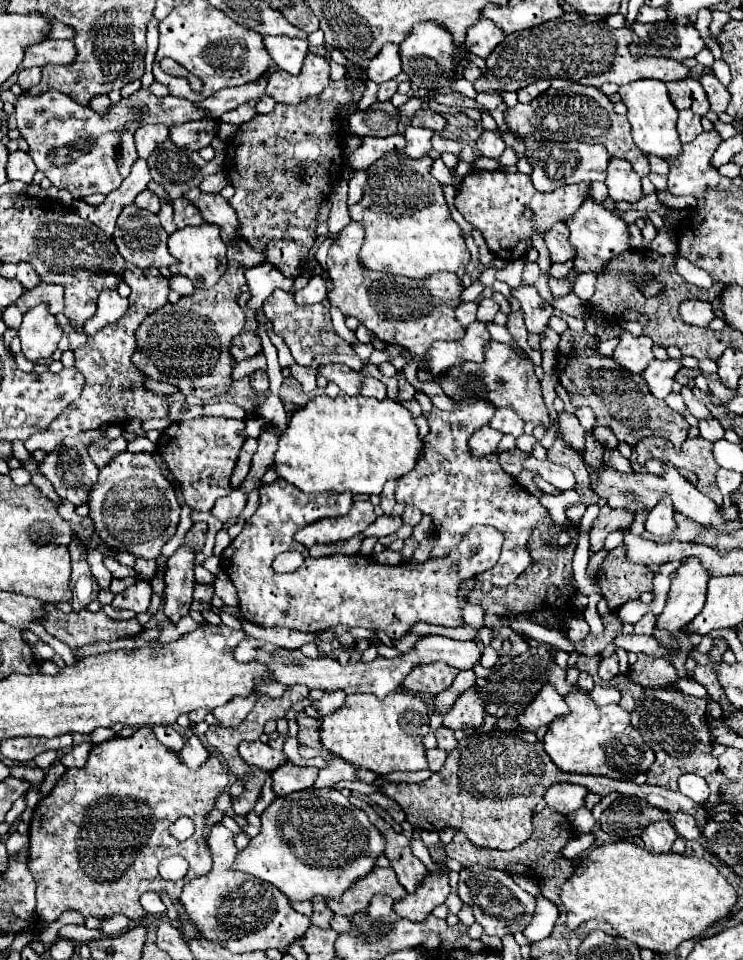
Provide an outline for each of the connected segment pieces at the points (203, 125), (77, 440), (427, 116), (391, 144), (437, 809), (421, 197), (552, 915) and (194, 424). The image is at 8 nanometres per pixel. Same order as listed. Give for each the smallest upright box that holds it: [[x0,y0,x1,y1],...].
[[169,119,219,151],[39,429,103,505],[411,109,445,129],[345,135,405,170],[381,729,707,851],[349,155,471,279],[523,893,559,943],[157,415,247,511]]

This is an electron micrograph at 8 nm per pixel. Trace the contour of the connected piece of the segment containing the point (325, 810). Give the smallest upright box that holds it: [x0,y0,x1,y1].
[235,787,385,901]

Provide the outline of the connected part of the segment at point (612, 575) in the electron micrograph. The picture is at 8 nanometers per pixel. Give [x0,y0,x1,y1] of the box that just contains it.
[597,545,653,611]

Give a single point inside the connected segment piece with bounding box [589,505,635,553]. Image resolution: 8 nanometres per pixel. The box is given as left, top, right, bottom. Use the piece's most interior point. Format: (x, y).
(608, 520)

